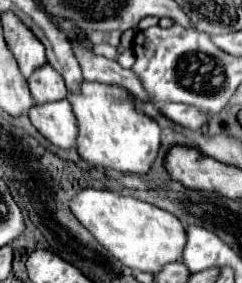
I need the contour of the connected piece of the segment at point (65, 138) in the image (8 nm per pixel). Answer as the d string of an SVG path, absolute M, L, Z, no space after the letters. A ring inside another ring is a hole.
M67 100L57 104L35 104L29 110L31 124L59 148L73 148L77 140L77 118Z

